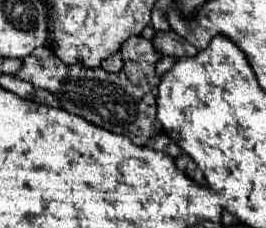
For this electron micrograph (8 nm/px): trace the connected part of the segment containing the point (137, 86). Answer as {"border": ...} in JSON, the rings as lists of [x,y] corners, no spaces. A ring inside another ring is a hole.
{"border":[[[139,35],[139,53],[137,57],[125,55],[125,67],[119,73],[107,73],[101,67],[85,67],[81,63],[65,65],[57,59],[47,47],[35,49],[33,57],[25,57],[21,73],[17,73],[23,81],[37,85],[39,89],[47,89],[61,97],[61,109],[79,115],[93,125],[109,129],[111,133],[127,135],[133,143],[145,145],[151,137],[163,131],[157,121],[157,85],[161,81],[155,75],[155,63],[161,59],[161,53]]]}

